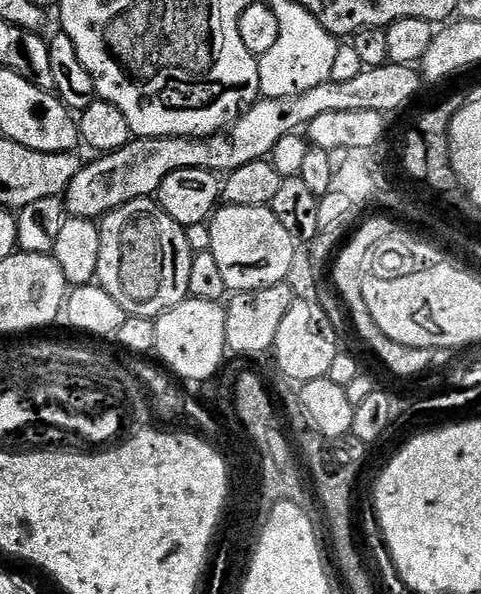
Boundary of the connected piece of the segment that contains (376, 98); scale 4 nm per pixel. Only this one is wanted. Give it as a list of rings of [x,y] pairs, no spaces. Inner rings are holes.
[[[389,61],[384,67],[366,68],[357,73],[353,81],[328,81],[297,97],[260,98],[239,116],[236,123],[231,124],[229,133],[220,133],[206,141],[132,138],[125,149],[100,154],[96,163],[80,168],[65,192],[67,214],[76,219],[102,220],[104,215],[129,201],[154,196],[161,181],[177,169],[200,167],[216,173],[236,171],[241,169],[241,165],[249,165],[249,161],[267,159],[283,137],[306,128],[313,117],[321,117],[321,113],[357,113],[361,109],[369,109],[387,117],[390,111],[409,106],[422,87],[425,87],[424,80],[414,66],[406,67]]]

